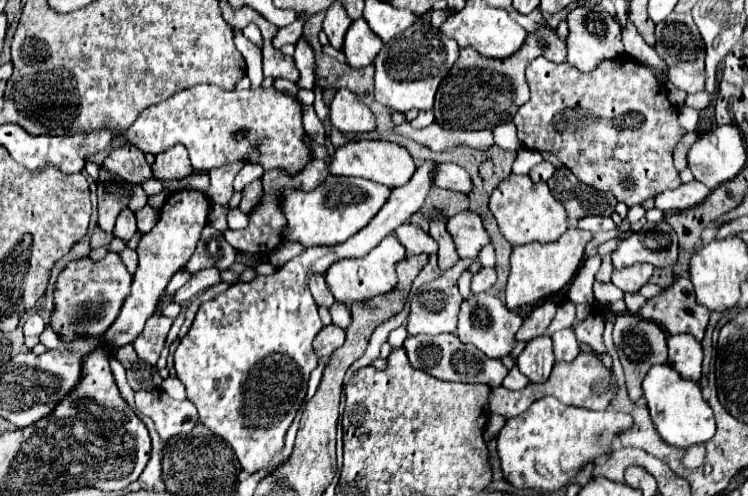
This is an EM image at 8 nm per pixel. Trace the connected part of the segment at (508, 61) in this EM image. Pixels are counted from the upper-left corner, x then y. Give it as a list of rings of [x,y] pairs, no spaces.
[[[550,24],[538,26],[526,36],[518,52],[502,60],[484,58],[474,48],[462,48],[460,58],[440,82],[434,104],[436,122],[446,130],[492,130],[494,126],[512,120],[516,110],[530,98],[524,70],[538,56],[554,62],[566,60],[566,42],[560,40],[558,32]]]

